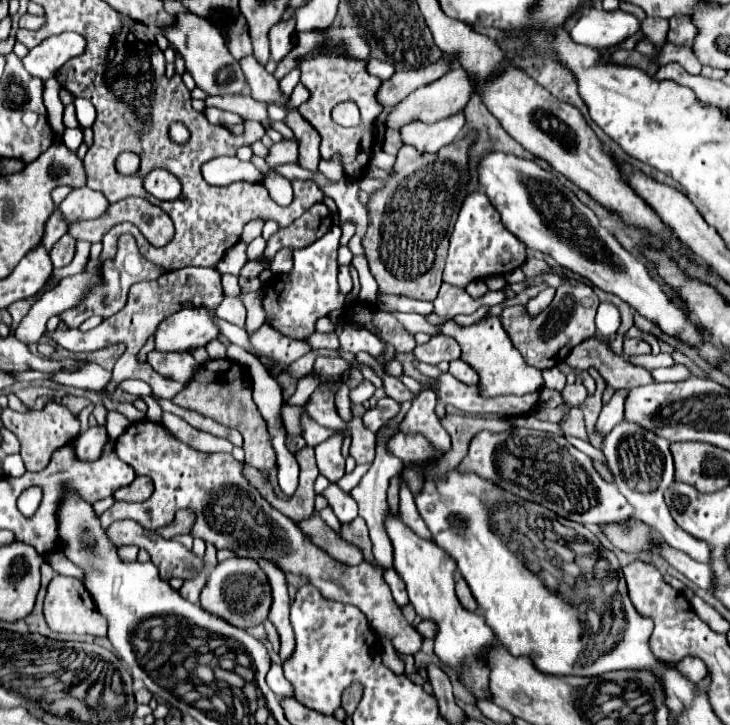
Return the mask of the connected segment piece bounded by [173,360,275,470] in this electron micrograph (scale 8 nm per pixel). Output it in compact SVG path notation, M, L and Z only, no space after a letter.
M213 360L201 366L199 376L195 376L195 380L191 380L191 384L187 384L175 398L173 404L193 410L201 416L213 418L215 422L227 426L227 428L235 428L241 432L241 436L245 438L245 462L255 466L257 470L269 470L271 466L275 466L275 452L271 446L271 438L267 432L267 424L261 416L261 412L257 410L253 398L251 398L251 388L247 386L249 380L245 378L245 370L231 362L231 360Z

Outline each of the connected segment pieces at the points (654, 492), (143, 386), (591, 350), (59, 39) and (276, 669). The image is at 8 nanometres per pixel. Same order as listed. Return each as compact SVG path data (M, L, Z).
M619 422L603 440L603 454L607 458L607 464L615 476L615 484L619 488L619 492L627 498L627 502L633 506L635 510L635 518L651 524L661 536L663 540L689 554L693 560L709 564L711 562L711 548L707 542L693 538L691 534L687 534L683 528L679 528L673 520L673 516L669 514L669 508L665 504L665 490L667 486L673 482L673 456L669 450L669 440L663 440L659 436L655 436L653 432L647 432L645 428L639 428L637 424L627 424L627 422Z
M125 380L119 384L119 388L129 392L129 394L135 394L135 396L151 396L153 394L151 386L143 380Z
M588 338L575 346L564 361L579 370L593 366L615 390L631 390L654 381L648 370L629 364L623 355L613 354L609 344L595 338Z
M65 32L59 36L51 36L43 40L39 46L31 48L29 54L21 60L25 70L31 76L41 80L49 80L57 74L57 70L71 58L85 52L85 38L75 32Z
M271 662L269 674L267 674L267 684L269 684L269 688L271 688L279 698L283 698L283 696L293 696L291 684L289 684L289 680L283 676L281 664Z

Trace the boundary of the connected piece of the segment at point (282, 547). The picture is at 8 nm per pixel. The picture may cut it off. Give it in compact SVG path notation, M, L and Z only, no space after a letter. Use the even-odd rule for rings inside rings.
M151 420L133 422L115 442L115 450L117 456L135 470L135 476L149 476L155 490L149 500L139 504L115 502L101 516L103 530L117 520L135 520L145 530L157 530L161 526L169 526L177 510L191 508L197 514L197 522L191 532L195 538L211 542L217 548L231 548L237 556L251 556L255 560L259 556L267 556L285 572L307 576L309 582L329 600L357 606L377 634L391 638L401 656L415 654L421 648L421 636L403 618L401 608L395 604L391 590L383 580L383 568L371 564L345 566L319 546L311 544L295 522L271 508L259 496L259 492L243 476L243 464L231 454L199 452L173 438L161 424Z

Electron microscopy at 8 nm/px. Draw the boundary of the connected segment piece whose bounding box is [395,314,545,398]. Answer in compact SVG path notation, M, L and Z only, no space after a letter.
M399 314L395 316L411 334L417 332L427 332L427 334L445 334L451 336L459 342L461 346L461 360L467 362L477 374L479 374L479 394L483 398L495 398L495 396L505 396L505 394L531 394L537 392L545 386L541 370L531 368L521 352L513 346L513 342L509 340L507 332L501 326L501 320L497 316L485 316L479 322L471 324L471 326L459 326L455 320L445 322L443 326L433 326L429 324L423 316L419 314Z

